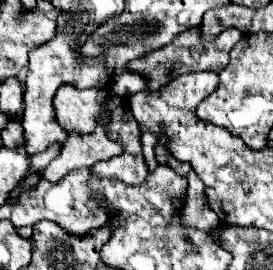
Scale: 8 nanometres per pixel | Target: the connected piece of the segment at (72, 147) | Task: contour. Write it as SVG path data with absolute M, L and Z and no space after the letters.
M97 126L95 132L89 136L71 134L63 142L59 156L51 160L51 164L41 172L41 176L47 178L49 182L57 182L71 170L89 168L95 162L109 160L121 152L123 152L121 146L105 136L105 128Z

